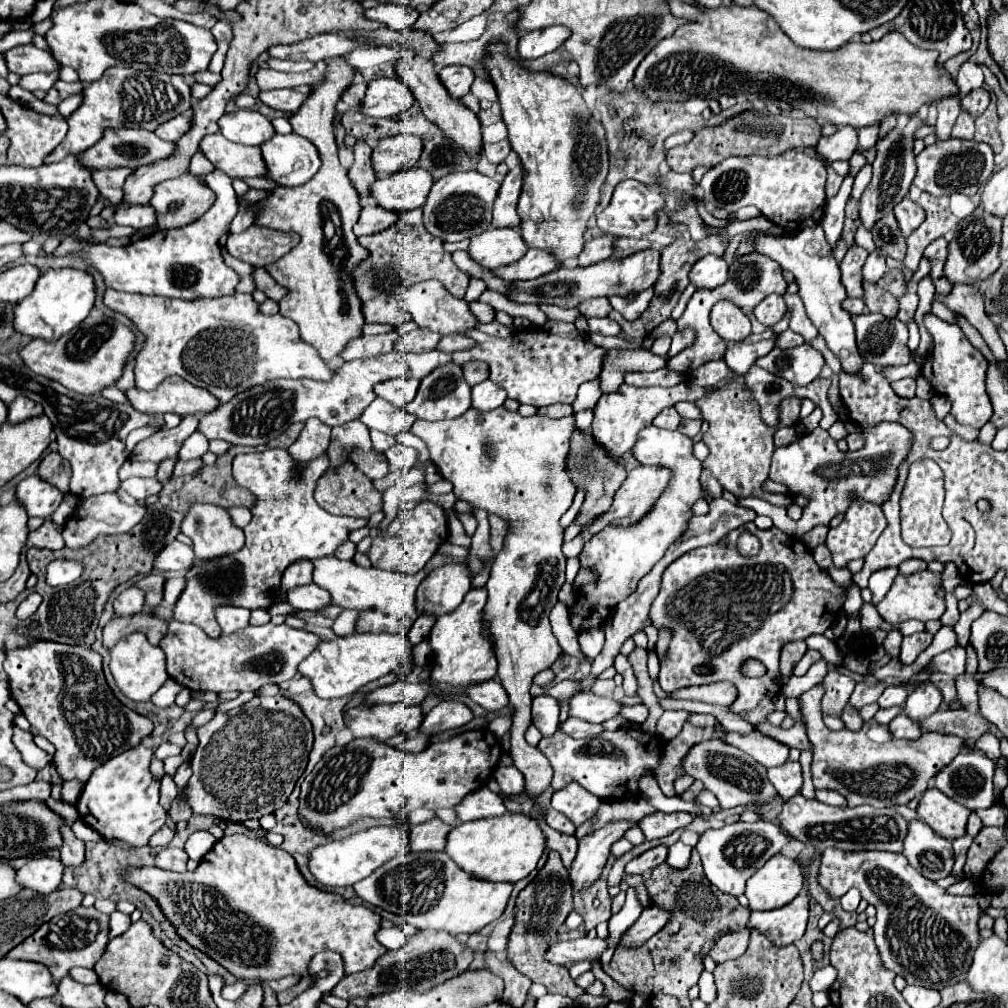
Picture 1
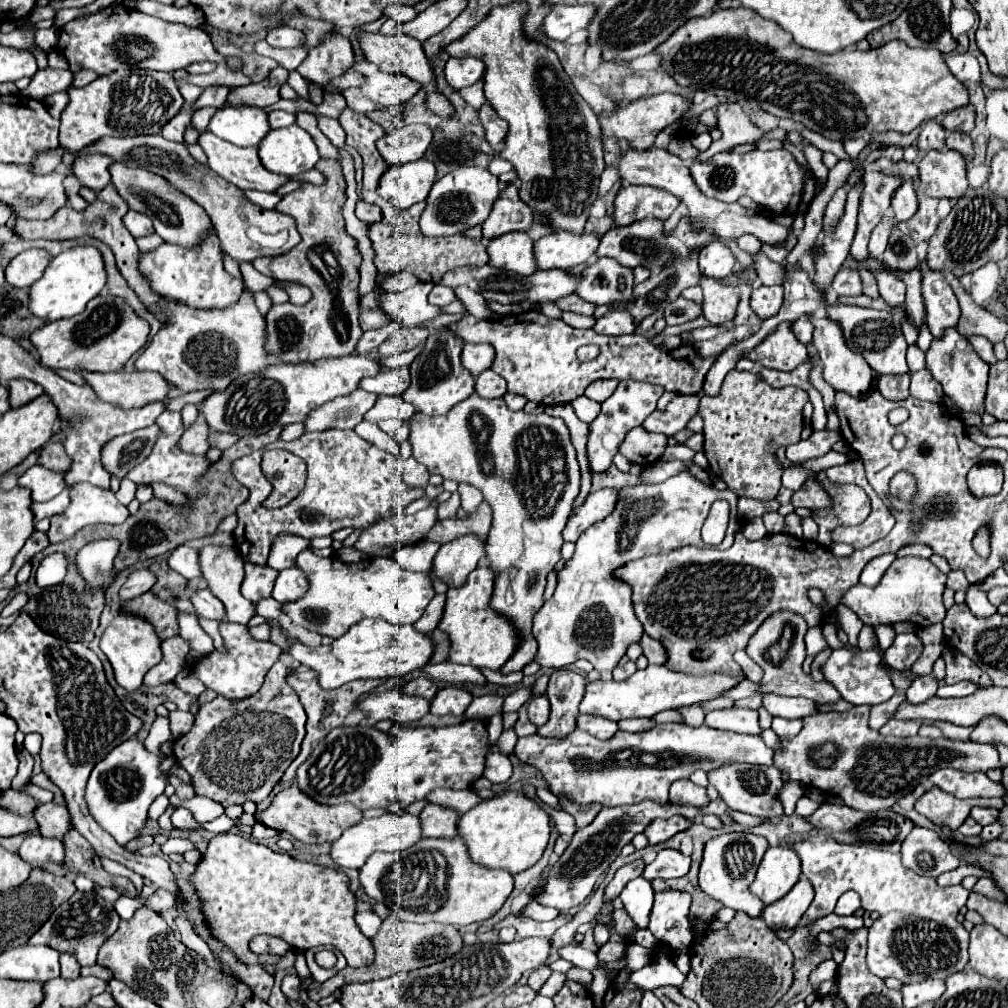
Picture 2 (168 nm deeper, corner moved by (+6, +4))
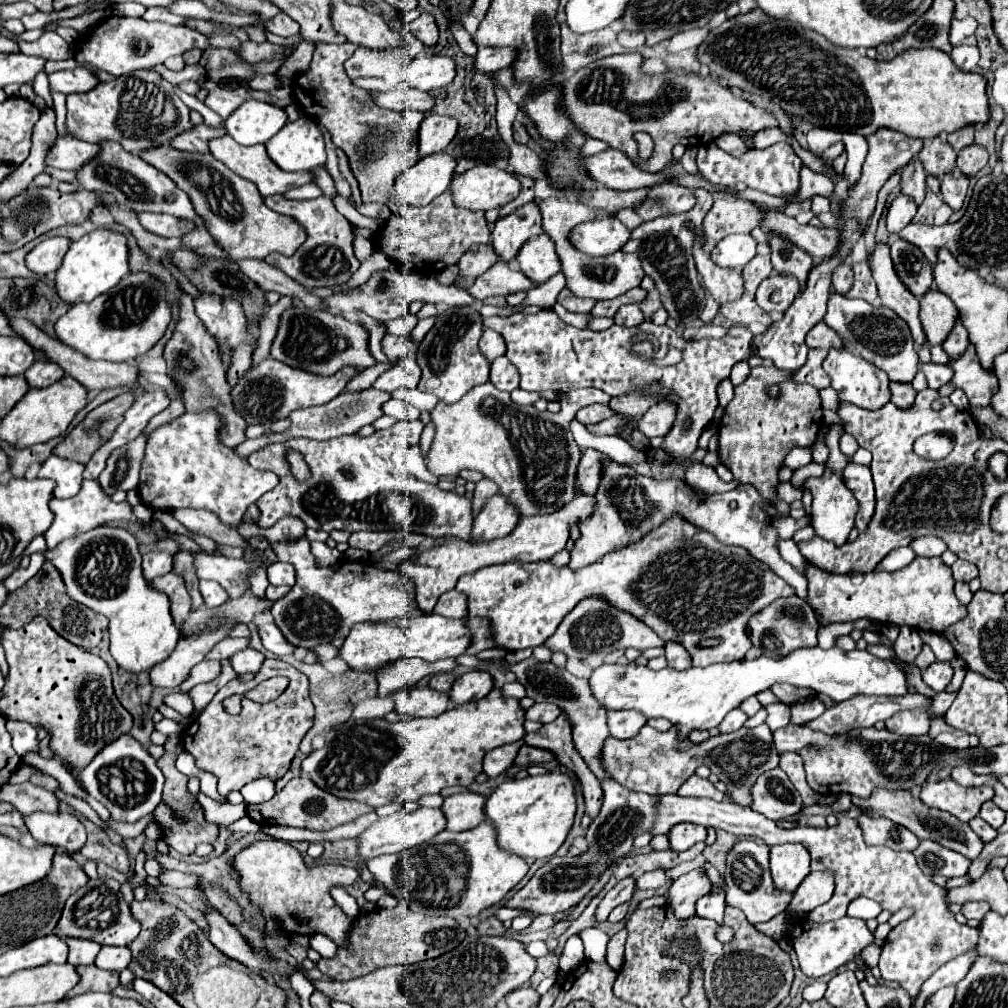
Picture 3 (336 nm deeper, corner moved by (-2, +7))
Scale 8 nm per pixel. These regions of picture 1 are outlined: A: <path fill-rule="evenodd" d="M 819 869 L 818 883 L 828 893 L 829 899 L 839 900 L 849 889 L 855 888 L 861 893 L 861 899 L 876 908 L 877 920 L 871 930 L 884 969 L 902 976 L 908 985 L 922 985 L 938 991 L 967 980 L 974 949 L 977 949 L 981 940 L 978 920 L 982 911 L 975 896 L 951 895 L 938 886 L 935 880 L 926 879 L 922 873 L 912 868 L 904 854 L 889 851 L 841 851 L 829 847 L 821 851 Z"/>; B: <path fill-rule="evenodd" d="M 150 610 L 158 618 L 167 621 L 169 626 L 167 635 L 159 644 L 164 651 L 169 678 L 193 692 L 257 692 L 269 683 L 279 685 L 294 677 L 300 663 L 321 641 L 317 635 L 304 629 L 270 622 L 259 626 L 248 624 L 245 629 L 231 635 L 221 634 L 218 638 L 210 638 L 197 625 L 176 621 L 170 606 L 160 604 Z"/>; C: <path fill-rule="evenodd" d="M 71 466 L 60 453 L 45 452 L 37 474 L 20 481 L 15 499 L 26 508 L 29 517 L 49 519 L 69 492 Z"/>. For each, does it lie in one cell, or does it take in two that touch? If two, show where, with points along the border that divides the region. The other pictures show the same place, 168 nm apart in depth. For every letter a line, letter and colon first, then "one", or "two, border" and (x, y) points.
A: one
B: one
C: two, border (36, 474), (51, 484), (66, 492)

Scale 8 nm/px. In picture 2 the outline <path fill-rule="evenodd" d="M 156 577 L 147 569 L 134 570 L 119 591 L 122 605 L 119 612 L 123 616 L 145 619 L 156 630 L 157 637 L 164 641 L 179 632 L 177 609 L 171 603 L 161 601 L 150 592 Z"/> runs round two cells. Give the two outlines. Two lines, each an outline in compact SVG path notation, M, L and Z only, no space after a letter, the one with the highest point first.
M147 569L134 570L130 573L126 583L122 585L119 591L119 596L122 602L131 601L140 597L143 593L150 591L156 582L156 577Z
M150 591L121 604L119 612L123 616L145 619L152 624L161 641L174 637L179 632L177 609L174 609L171 603L161 601Z

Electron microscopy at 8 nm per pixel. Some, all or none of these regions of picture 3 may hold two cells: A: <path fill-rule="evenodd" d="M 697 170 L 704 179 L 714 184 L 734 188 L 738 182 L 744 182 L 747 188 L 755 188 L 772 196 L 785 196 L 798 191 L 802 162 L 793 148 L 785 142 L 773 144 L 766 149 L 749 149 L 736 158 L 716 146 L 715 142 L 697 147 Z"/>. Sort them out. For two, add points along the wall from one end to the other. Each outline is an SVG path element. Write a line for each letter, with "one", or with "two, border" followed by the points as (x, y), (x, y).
A: one

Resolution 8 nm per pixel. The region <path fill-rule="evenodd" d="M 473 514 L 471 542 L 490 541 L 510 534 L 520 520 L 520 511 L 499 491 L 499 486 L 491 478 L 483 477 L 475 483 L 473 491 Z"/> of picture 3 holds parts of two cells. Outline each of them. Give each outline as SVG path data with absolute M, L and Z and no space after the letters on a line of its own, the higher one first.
M483 477L475 483L473 491L473 514L478 515L488 498L499 492L499 486L491 478Z
M501 492L488 498L482 510L475 515L471 542L490 541L510 534L520 520L520 511Z

